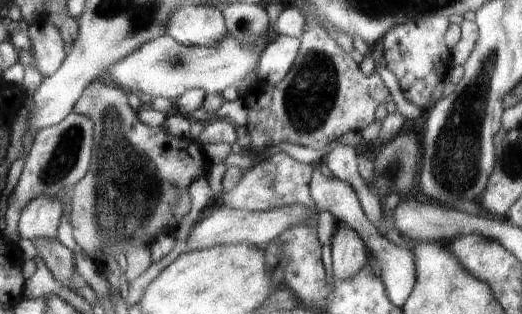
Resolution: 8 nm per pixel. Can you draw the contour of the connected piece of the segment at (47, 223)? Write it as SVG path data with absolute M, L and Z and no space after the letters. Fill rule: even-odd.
M54 197L32 200L23 211L20 220L22 238L33 242L39 239L56 239L63 220L63 204Z

